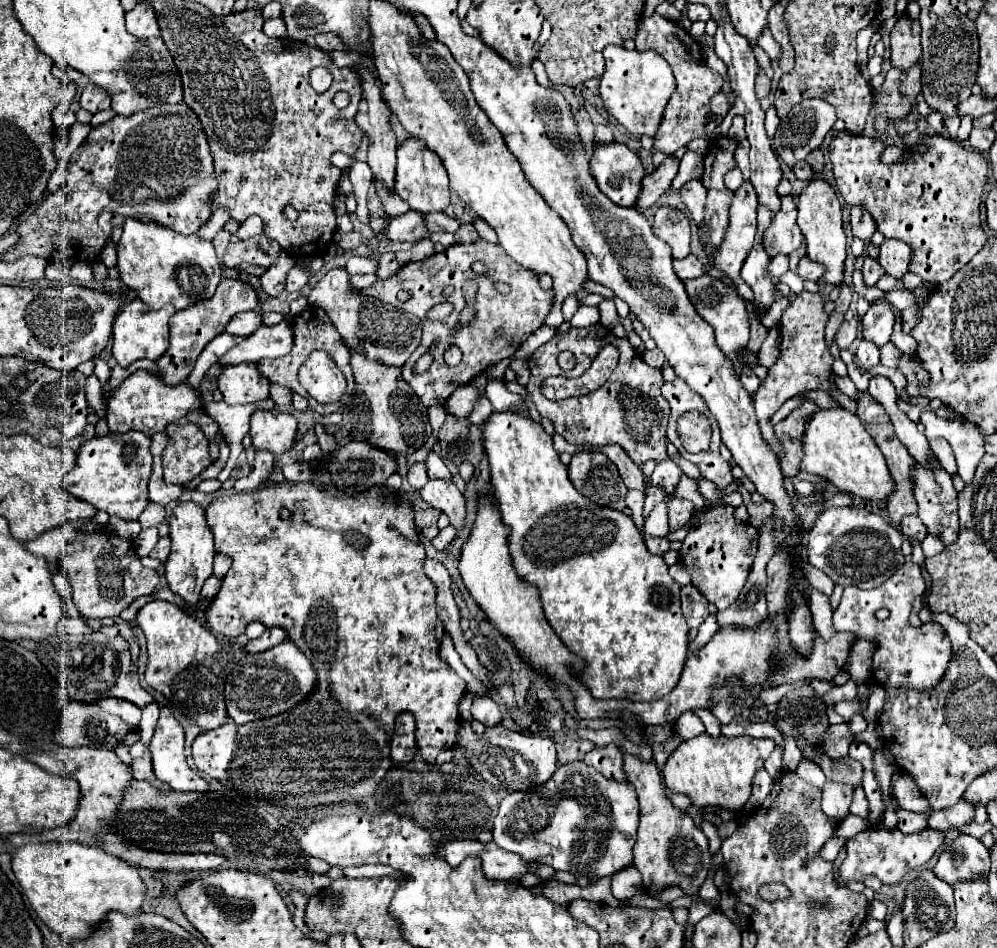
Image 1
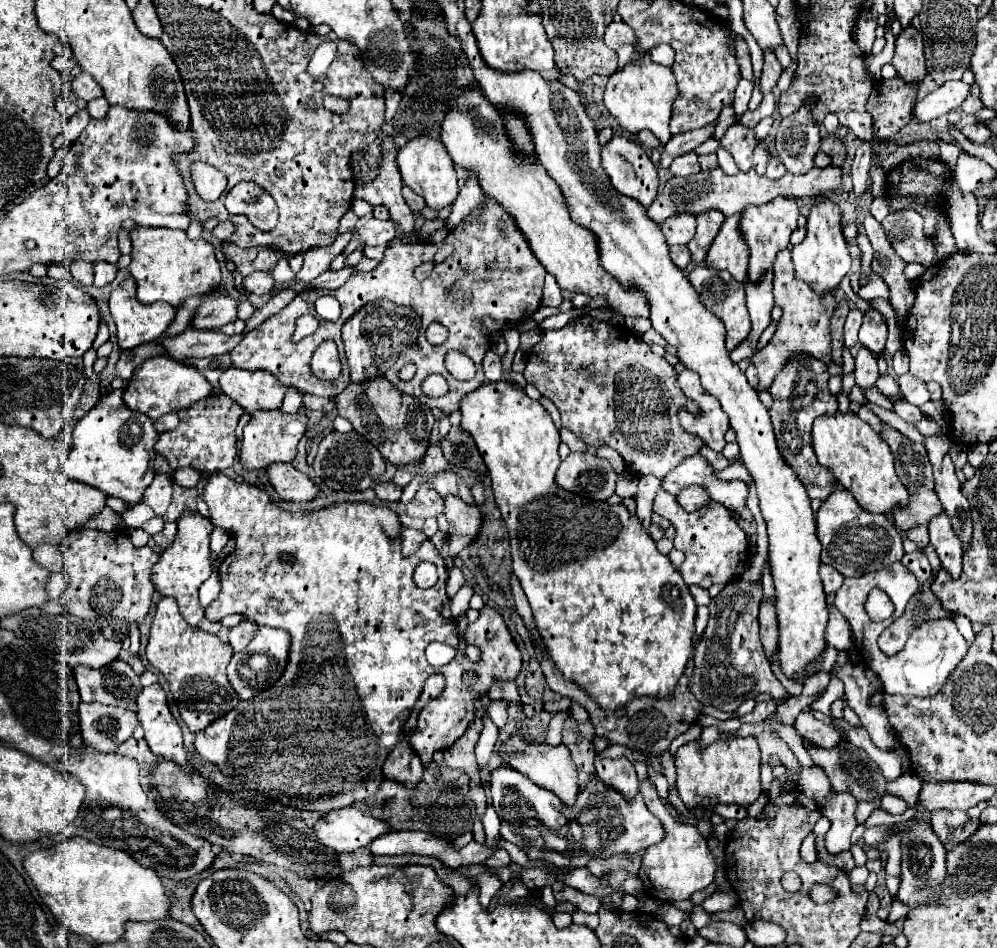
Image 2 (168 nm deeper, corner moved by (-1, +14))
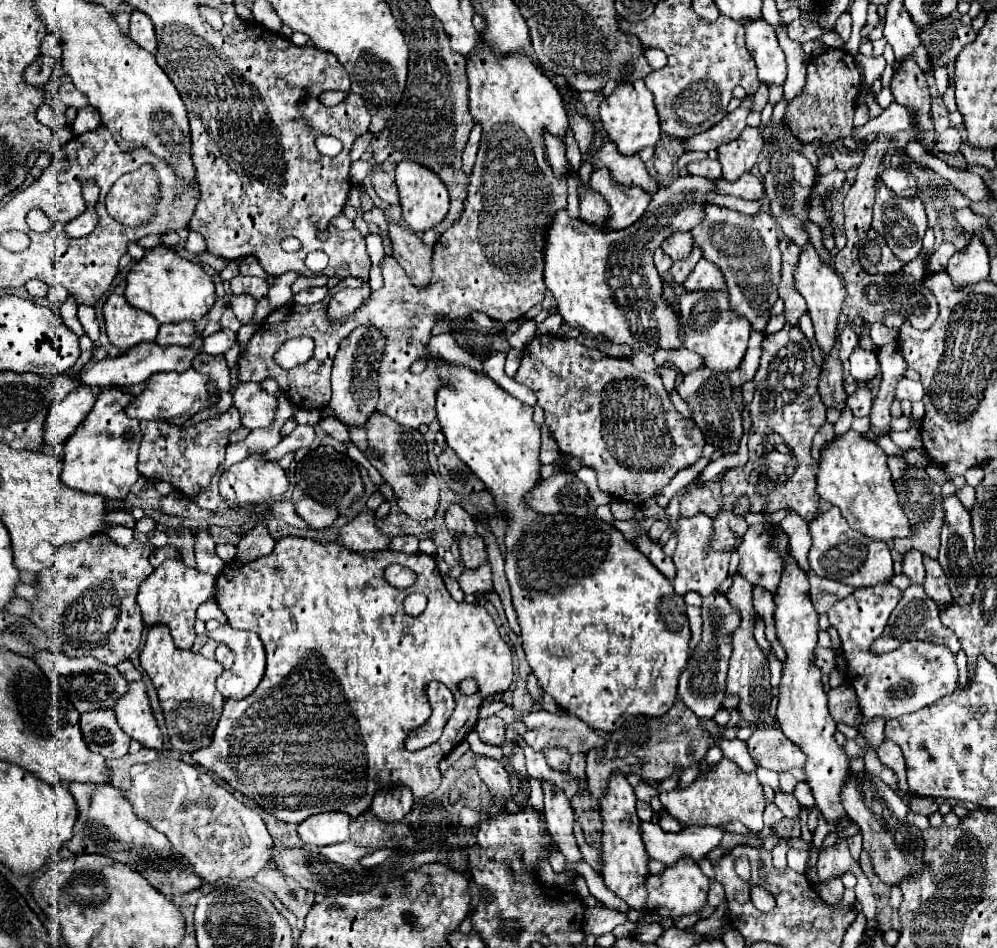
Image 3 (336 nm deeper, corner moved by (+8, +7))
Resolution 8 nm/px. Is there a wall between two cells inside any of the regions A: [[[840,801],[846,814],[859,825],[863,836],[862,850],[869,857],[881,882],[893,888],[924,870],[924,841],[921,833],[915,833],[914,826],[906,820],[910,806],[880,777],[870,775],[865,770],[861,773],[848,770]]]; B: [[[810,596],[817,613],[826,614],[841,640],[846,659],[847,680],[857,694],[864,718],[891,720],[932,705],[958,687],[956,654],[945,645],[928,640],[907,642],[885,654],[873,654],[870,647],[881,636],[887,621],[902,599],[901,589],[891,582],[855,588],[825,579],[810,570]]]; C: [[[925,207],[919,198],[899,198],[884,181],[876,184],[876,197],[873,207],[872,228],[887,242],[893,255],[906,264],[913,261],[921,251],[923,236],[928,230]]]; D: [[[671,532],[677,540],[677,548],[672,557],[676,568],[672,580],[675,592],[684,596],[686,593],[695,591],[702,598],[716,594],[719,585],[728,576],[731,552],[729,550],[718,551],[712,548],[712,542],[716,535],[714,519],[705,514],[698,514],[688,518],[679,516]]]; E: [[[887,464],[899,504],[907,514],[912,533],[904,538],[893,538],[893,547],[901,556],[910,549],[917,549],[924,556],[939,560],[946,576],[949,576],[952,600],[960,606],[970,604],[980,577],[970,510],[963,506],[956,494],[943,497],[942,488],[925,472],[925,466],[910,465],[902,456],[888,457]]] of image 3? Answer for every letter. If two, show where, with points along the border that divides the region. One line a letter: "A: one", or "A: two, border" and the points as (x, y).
A: one
B: two, border (856, 588), (843, 598), (839, 598), (828, 609), (828, 612)
C: one
D: one
E: two, border (943, 497), (941, 502), (943, 521), (941, 523), (939, 548), (936, 557)

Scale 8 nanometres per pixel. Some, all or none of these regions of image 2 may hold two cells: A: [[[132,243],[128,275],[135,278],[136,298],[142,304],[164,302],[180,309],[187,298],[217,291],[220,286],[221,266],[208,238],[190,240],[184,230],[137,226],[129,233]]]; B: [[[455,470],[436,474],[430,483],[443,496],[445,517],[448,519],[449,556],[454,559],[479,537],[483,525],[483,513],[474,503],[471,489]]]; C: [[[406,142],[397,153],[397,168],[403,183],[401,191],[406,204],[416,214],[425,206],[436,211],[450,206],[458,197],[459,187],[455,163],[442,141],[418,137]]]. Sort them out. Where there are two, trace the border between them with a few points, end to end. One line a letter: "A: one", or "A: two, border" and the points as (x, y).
A: one
B: two, border (443, 498), (447, 495), (456, 495), (466, 503), (474, 505)
C: two, border (403, 184), (405, 183), (417, 193), (426, 205)

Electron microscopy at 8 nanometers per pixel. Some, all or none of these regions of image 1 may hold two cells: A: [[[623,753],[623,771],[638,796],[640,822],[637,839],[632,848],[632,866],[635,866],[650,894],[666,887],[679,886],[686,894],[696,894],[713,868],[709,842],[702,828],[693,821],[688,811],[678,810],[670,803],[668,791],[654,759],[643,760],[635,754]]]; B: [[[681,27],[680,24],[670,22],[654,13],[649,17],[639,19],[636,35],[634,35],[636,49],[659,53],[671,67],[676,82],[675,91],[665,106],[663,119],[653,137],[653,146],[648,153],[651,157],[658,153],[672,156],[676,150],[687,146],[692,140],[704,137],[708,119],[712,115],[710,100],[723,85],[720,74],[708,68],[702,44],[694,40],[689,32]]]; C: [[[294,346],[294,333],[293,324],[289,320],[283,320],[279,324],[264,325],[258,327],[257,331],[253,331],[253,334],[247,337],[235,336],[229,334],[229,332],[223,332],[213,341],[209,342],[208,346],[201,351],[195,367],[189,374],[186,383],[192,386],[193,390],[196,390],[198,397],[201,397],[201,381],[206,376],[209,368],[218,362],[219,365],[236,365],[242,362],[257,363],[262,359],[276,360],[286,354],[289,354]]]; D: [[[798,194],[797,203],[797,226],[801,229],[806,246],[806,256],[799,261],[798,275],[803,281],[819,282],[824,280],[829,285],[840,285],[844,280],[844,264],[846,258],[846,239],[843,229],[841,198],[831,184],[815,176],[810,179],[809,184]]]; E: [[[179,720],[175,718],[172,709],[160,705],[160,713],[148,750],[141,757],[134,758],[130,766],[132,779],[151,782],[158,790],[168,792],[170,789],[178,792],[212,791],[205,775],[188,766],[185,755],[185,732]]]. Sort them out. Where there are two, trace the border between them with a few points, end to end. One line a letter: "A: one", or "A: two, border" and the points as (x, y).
A: one
B: one
C: two, border (244, 337), (230, 348), (217, 361)
D: two, border (805, 256), (811, 260), (819, 261), (825, 266), (825, 271), (822, 275), (823, 279)
E: two, border (148, 748), (154, 775), (170, 788)

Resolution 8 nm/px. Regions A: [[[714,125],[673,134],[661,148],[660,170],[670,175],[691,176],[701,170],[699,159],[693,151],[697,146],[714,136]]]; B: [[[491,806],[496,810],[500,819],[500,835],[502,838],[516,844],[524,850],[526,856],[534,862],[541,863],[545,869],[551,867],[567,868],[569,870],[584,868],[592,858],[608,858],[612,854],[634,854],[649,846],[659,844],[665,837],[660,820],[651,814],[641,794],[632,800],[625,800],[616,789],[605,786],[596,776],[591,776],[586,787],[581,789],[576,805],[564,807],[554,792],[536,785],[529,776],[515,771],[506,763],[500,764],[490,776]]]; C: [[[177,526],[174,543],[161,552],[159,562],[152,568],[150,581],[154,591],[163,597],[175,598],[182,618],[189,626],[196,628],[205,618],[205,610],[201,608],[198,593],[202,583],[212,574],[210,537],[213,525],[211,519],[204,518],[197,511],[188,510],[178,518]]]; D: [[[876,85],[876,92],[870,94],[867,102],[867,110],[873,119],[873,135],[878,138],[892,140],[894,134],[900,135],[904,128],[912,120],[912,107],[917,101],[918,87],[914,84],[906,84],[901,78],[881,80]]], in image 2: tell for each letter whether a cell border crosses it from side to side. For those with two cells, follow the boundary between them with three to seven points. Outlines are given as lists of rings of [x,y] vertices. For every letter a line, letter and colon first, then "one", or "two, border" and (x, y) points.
A: two, border (692, 151), (678, 155), (669, 164), (667, 170)
B: one
C: one
D: one

